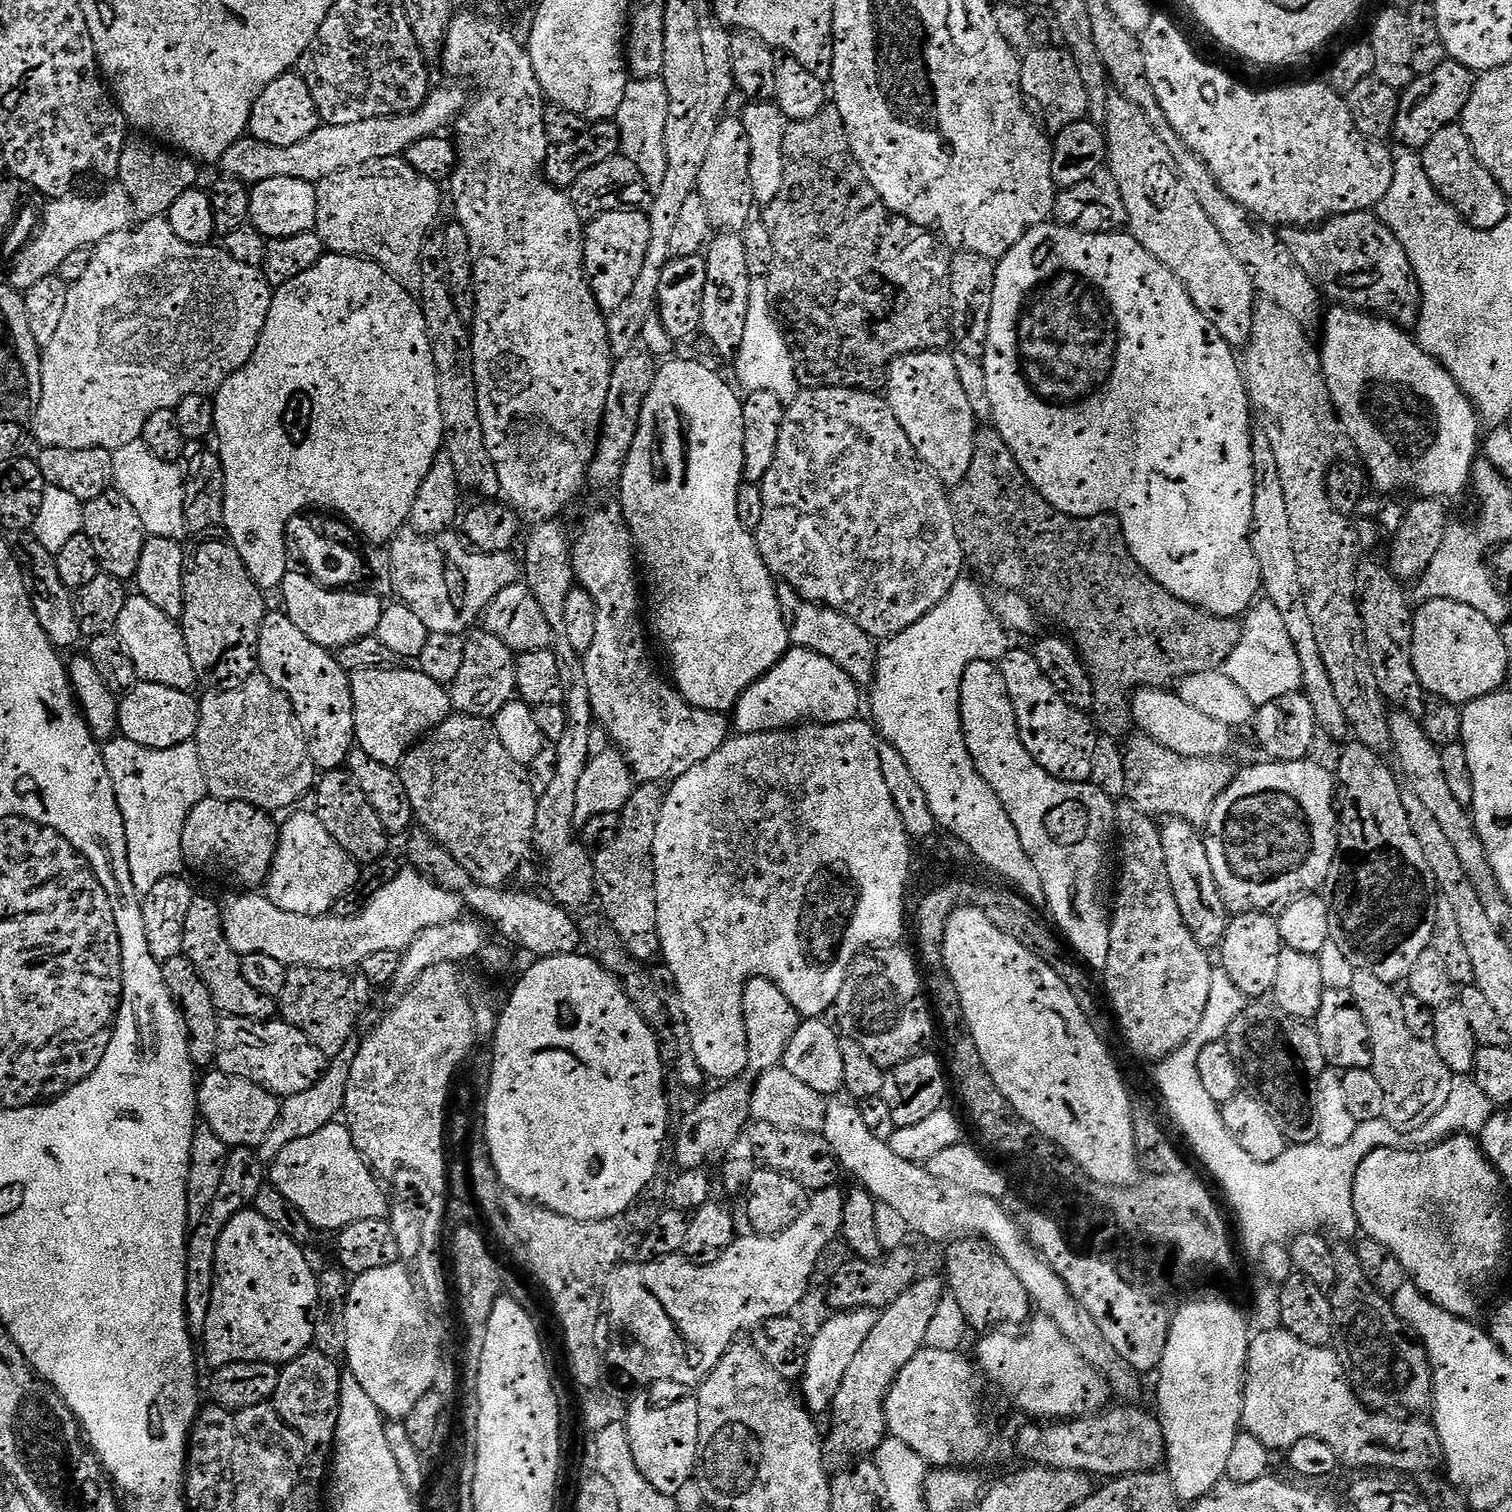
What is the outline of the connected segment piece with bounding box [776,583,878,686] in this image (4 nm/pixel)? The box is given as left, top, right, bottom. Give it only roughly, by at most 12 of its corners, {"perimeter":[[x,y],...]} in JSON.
{"perimeter":[[781,583],[776,597],[795,647],[871,685],[877,641],[846,614]]}

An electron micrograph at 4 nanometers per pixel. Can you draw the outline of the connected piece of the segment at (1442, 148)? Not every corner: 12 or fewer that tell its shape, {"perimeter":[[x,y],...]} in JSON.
{"perimeter":[[1459,123],[1422,150],[1426,178],[1472,228],[1492,230],[1510,198]]}

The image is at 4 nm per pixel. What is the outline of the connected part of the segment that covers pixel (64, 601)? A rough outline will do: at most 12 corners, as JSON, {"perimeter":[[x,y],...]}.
{"perimeter":[[31,531],[9,532],[38,622],[58,650],[81,643],[74,592]]}

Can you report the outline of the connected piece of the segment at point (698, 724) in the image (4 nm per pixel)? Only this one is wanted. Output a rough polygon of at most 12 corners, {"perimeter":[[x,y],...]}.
{"perimeter":[[590,517],[570,555],[594,598],[582,672],[637,781],[676,780],[729,717],[656,673],[632,534]]}

